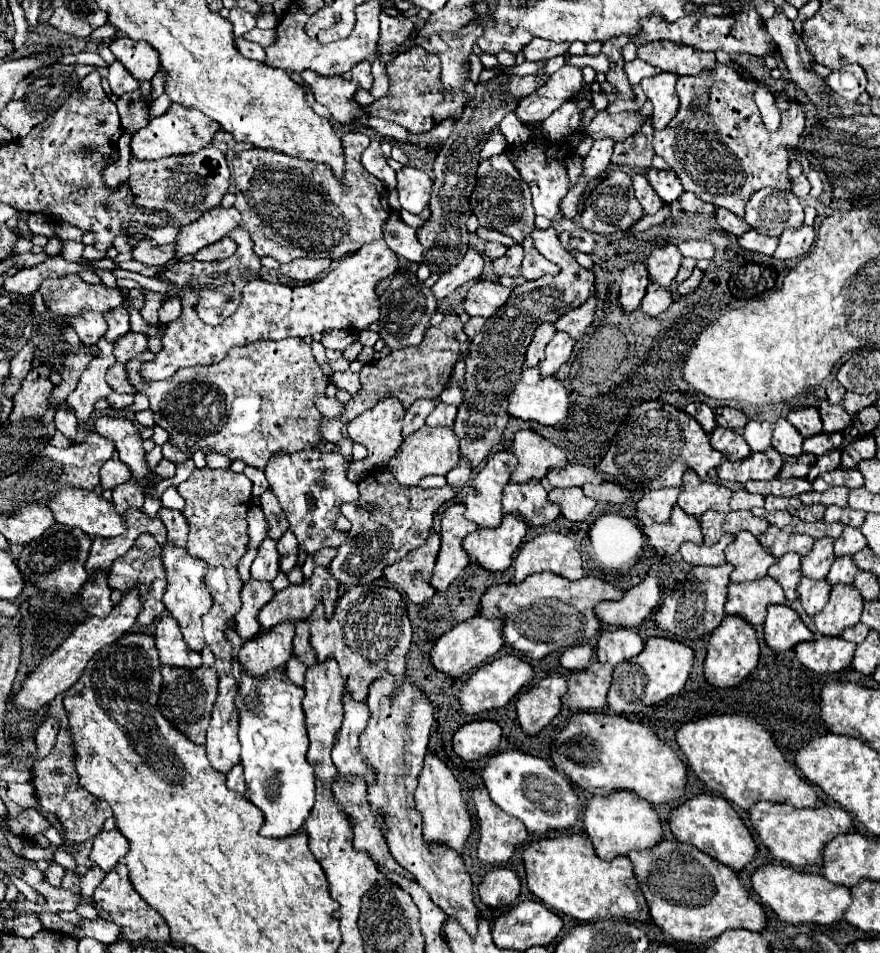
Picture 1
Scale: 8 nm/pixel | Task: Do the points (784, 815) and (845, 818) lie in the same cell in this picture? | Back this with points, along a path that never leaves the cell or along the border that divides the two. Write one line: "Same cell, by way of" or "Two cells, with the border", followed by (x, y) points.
Same cell, by way of (834, 813)

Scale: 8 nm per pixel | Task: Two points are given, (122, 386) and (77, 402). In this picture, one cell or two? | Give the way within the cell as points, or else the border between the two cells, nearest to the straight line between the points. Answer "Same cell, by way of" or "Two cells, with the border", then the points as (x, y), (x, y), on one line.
Two cells, with the border (114, 391), (109, 386), (109, 384), (107, 384), (105, 376), (107, 370), (111, 368), (113, 364), (116, 364), (116, 362)

